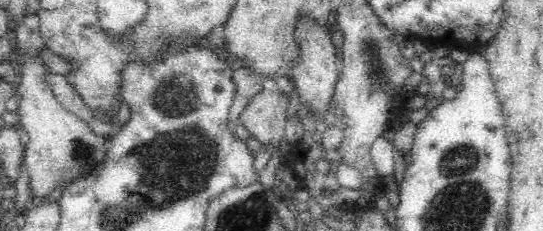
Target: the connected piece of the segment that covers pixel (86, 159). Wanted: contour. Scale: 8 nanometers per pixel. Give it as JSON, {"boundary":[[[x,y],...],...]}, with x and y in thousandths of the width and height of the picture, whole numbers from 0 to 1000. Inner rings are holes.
{"boundary":[[[55,242],[29,364],[33,541],[55,597],[44,710],[61,883],[85,866],[103,814],[116,823],[147,766],[168,766],[173,727],[199,671],[201,593],[175,580],[158,528],[109,446],[83,359],[88,325],[90,303]]]}

